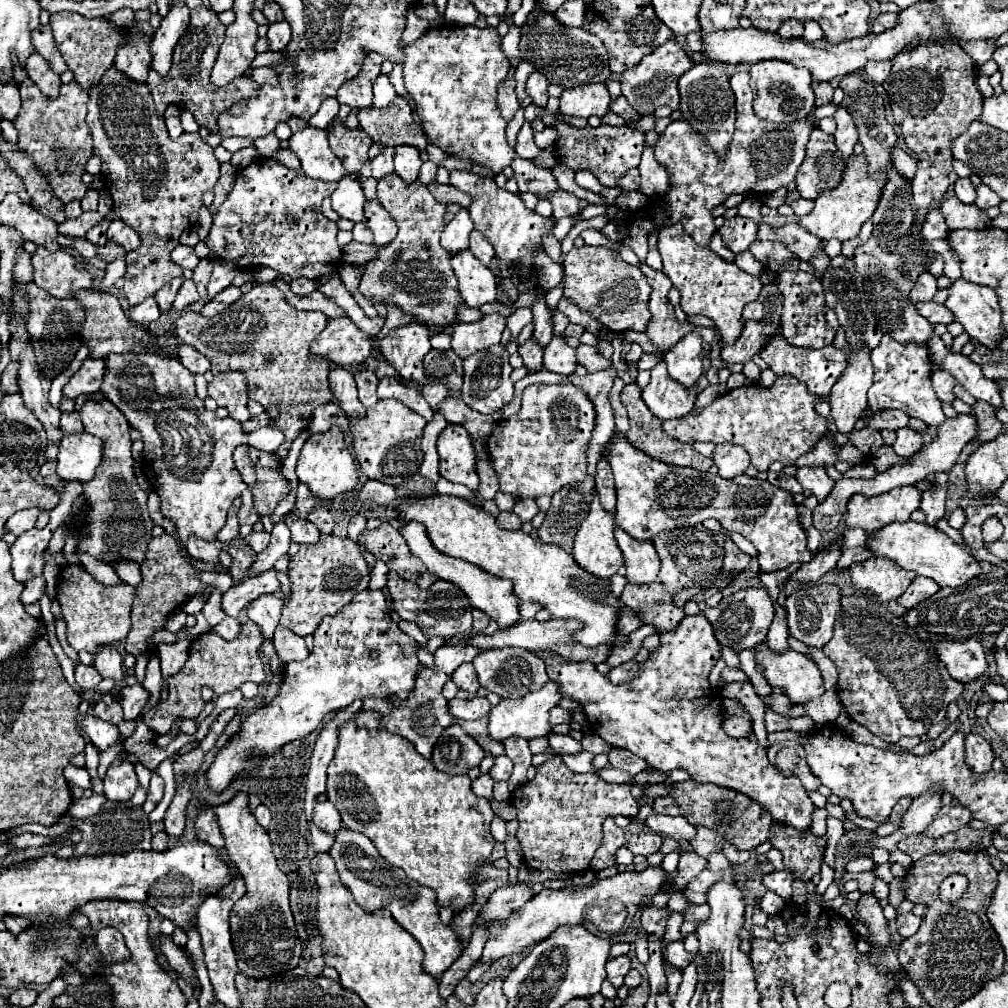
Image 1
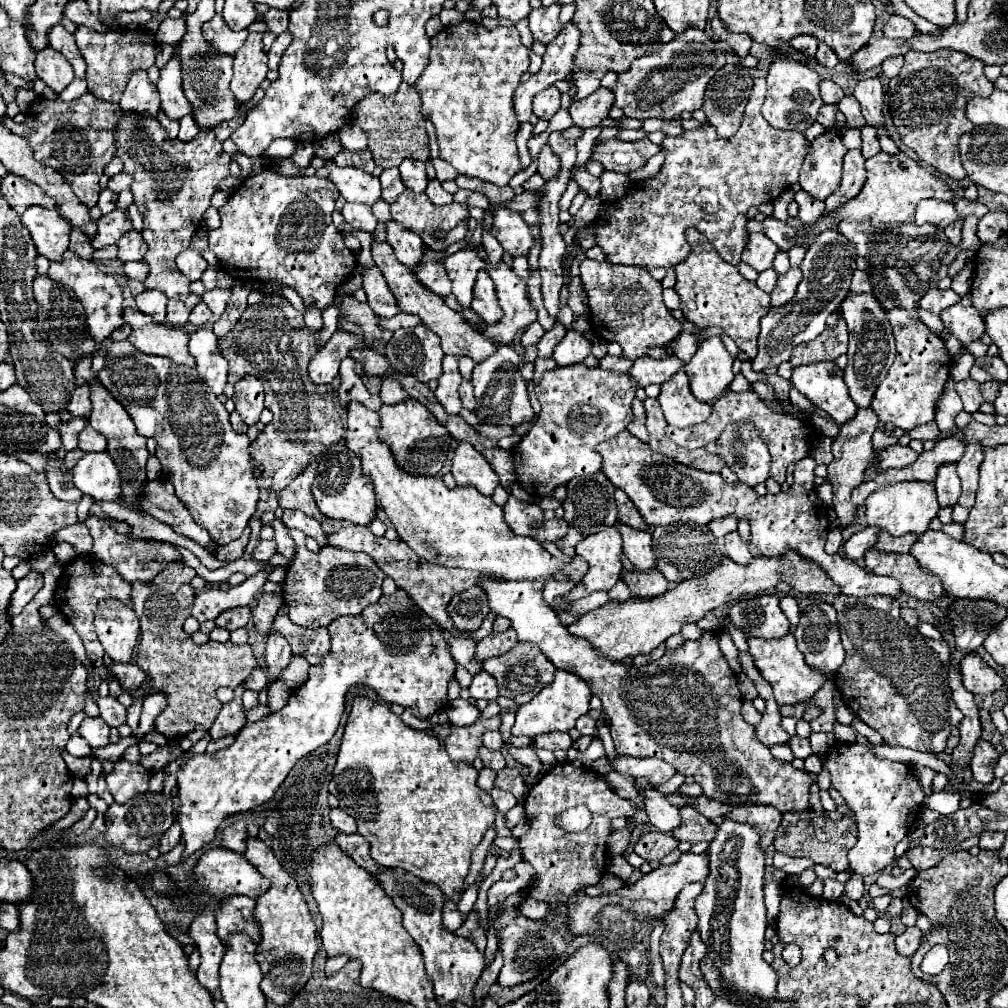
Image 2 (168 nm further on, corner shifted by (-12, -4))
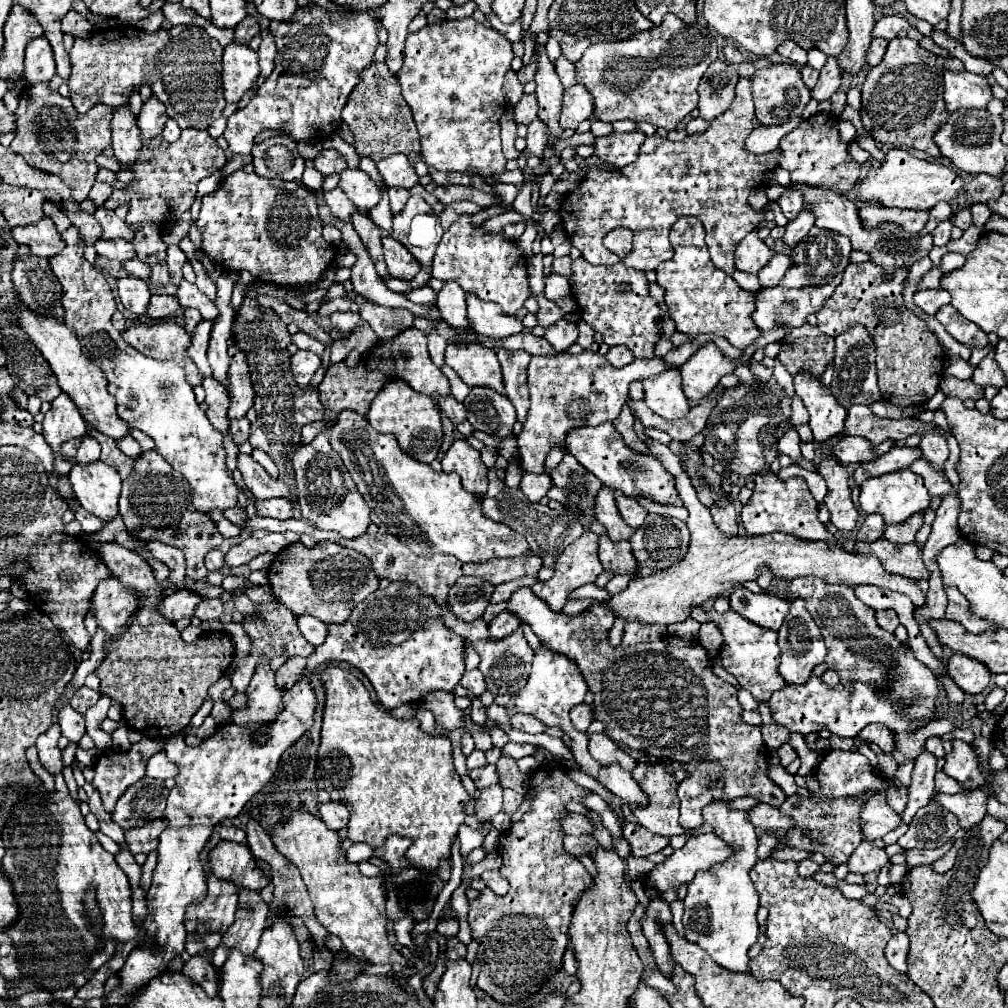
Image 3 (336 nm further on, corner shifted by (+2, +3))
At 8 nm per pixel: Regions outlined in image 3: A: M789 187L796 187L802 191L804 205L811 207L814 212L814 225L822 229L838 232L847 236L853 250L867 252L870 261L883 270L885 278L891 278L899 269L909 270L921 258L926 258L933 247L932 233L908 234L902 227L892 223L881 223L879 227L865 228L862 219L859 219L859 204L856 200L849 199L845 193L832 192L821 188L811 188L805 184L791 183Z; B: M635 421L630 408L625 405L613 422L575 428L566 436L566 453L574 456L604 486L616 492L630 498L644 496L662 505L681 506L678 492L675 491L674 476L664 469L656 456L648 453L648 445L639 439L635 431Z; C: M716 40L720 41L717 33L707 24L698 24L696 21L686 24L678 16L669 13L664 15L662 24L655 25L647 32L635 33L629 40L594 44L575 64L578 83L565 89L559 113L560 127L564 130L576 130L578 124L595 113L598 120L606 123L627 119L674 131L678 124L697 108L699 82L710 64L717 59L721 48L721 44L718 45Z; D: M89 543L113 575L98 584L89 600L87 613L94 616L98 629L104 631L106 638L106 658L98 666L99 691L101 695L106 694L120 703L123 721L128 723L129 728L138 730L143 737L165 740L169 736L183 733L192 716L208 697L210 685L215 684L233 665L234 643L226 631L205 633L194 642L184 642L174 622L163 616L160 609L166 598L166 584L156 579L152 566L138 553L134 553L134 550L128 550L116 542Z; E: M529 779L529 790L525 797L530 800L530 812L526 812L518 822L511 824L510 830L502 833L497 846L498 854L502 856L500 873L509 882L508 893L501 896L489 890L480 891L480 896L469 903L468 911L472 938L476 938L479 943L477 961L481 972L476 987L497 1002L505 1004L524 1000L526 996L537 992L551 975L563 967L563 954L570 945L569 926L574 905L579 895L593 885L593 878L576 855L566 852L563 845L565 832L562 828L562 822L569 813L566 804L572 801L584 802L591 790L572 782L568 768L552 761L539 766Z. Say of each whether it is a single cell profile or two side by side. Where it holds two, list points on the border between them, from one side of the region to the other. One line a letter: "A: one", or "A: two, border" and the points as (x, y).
A: one
B: two, border (613, 422), (613, 426), (625, 443), (637, 452), (647, 452)
C: two, border (578, 83), (585, 88), (593, 99), (594, 112)
D: two, border (113, 576), (137, 595), (136, 608), (122, 631), (114, 638), (106, 640)
E: one

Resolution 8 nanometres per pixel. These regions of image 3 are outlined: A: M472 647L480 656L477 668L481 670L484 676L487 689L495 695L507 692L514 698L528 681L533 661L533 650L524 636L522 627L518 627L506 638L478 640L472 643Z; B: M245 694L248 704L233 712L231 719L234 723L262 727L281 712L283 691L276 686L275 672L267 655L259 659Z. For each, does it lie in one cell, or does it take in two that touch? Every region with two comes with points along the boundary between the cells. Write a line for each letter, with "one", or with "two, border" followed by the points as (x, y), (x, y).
A: one
B: one

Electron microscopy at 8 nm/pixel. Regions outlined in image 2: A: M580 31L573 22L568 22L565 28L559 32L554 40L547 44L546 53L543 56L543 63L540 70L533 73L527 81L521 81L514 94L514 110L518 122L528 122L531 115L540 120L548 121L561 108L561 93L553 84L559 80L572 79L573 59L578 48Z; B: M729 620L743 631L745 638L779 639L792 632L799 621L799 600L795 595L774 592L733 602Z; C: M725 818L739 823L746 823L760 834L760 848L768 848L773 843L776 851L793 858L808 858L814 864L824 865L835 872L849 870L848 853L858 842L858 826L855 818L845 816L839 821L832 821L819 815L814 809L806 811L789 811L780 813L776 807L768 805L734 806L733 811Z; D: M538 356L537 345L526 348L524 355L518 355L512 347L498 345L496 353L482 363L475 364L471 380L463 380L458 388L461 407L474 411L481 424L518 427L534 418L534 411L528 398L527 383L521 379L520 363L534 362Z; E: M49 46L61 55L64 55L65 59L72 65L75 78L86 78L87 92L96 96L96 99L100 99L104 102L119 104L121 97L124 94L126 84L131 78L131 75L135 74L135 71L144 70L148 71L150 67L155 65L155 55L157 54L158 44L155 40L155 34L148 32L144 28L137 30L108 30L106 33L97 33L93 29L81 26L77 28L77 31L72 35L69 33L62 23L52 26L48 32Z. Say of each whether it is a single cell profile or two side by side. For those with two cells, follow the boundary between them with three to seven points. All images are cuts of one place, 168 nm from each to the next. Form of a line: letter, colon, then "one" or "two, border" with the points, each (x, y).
A: two, border (552, 84), (544, 88), (532, 99), (533, 113)
B: two, border (780, 595), (778, 598), (779, 607), (792, 628)
C: two, border (783, 814), (777, 826), (773, 842)
D: two, border (471, 380), (476, 403), (475, 411)
E: two, border (73, 35), (74, 42), (86, 65), (85, 77)

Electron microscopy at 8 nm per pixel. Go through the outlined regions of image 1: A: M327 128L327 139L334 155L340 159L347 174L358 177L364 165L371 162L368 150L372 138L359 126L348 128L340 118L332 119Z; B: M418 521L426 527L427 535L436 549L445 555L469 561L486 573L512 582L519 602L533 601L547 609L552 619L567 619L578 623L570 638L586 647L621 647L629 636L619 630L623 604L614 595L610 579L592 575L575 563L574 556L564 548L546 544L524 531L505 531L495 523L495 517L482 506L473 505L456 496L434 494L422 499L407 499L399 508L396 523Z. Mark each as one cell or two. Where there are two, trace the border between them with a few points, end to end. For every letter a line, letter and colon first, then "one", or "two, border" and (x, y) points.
A: one
B: one

